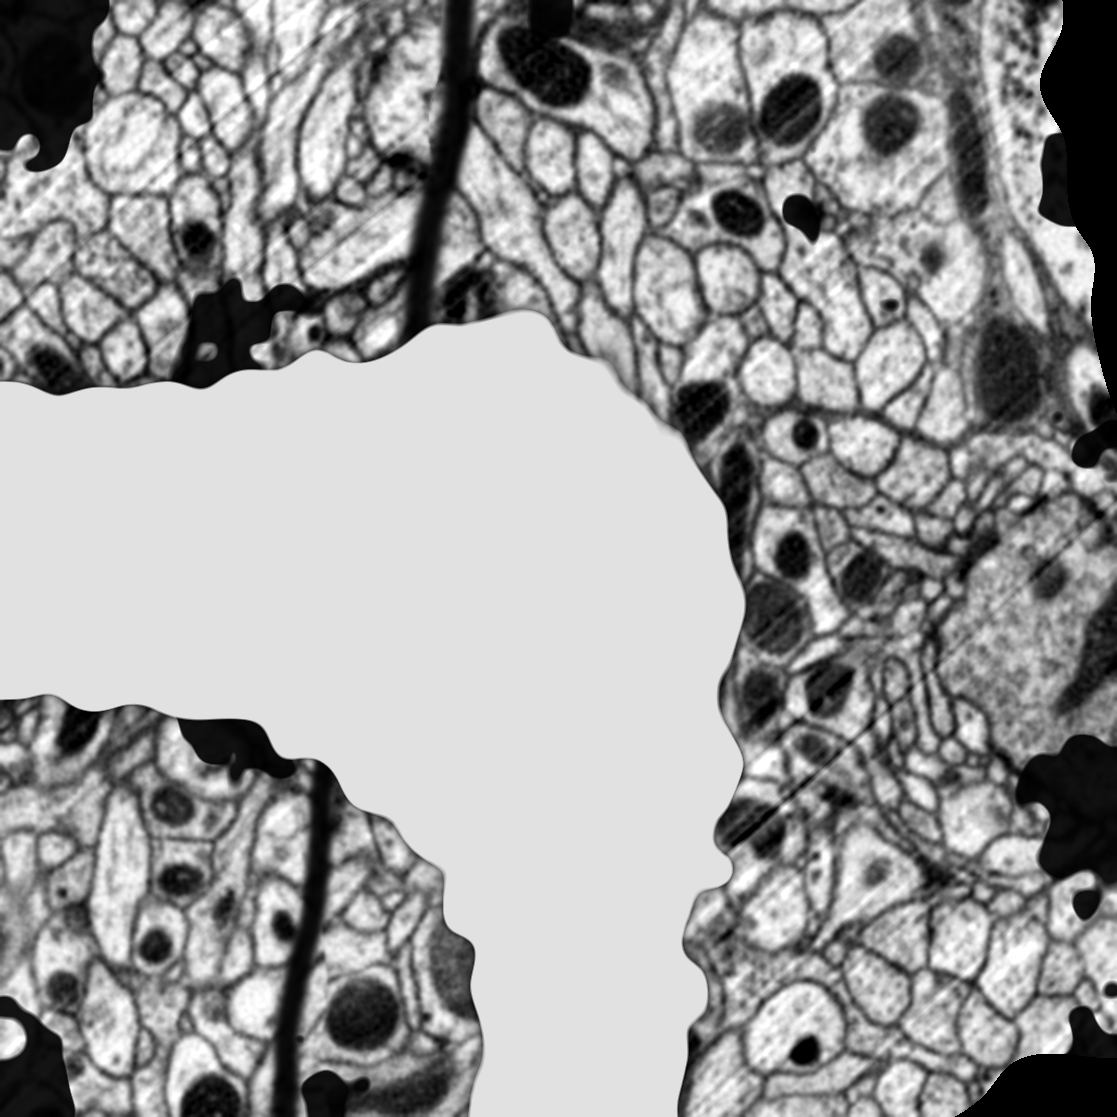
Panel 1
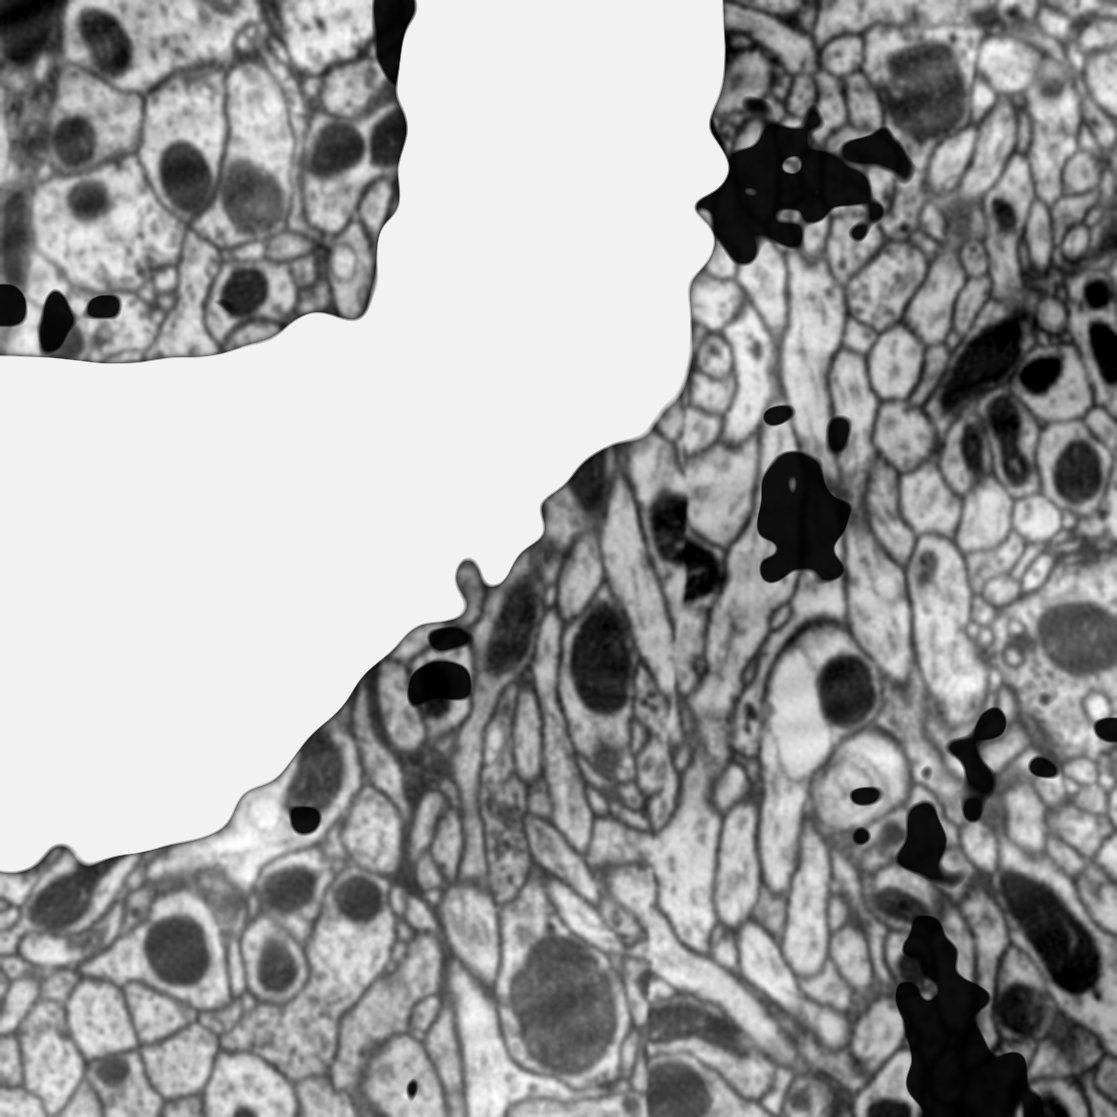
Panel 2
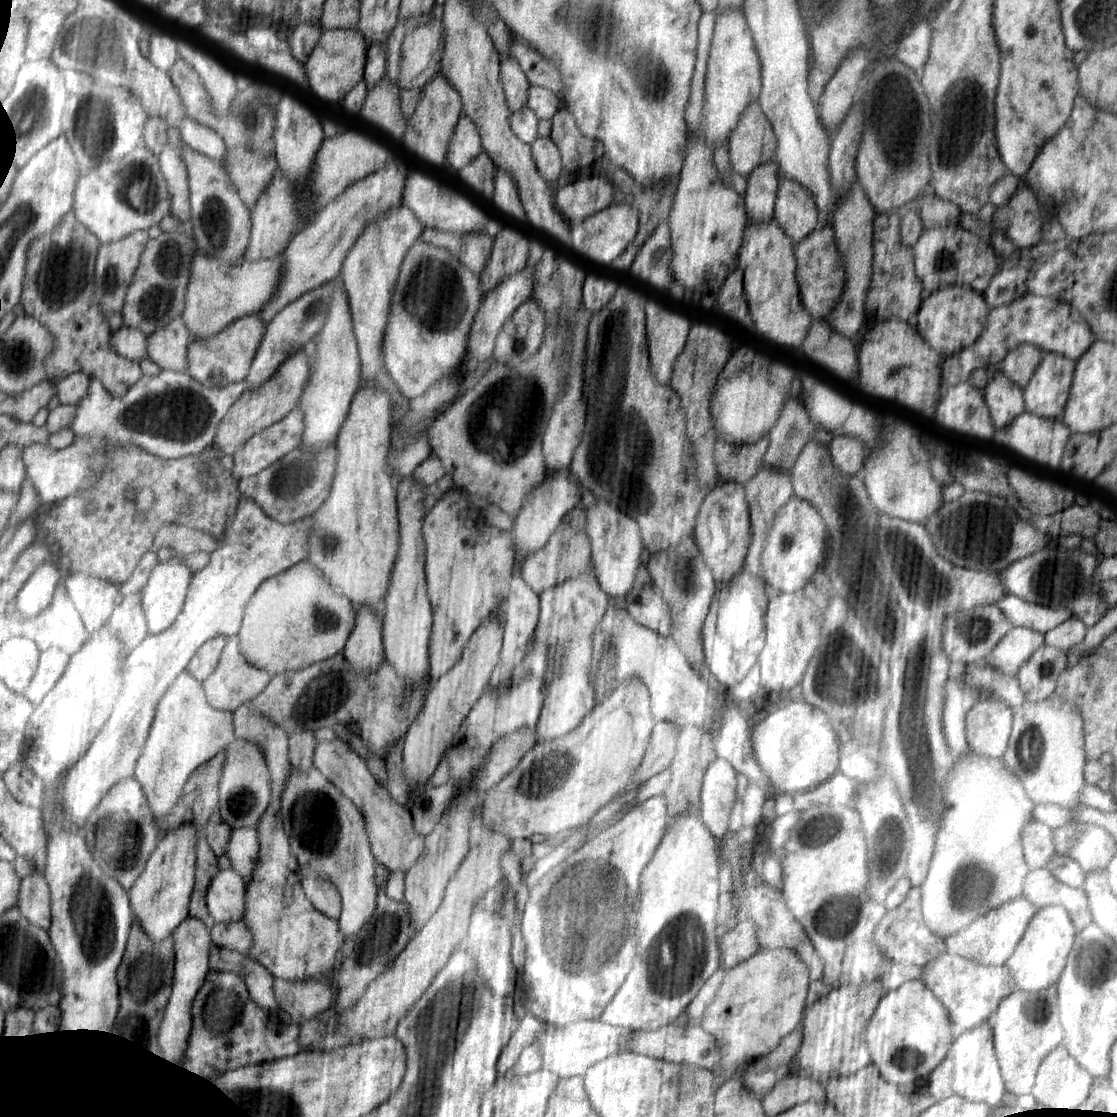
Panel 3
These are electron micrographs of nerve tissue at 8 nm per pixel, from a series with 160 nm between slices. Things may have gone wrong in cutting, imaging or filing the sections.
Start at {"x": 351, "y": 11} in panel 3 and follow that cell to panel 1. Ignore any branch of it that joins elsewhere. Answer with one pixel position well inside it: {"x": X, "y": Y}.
{"x": 122, "y": 63}

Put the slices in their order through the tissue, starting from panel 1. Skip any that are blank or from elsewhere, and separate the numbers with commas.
1, 2, 3

